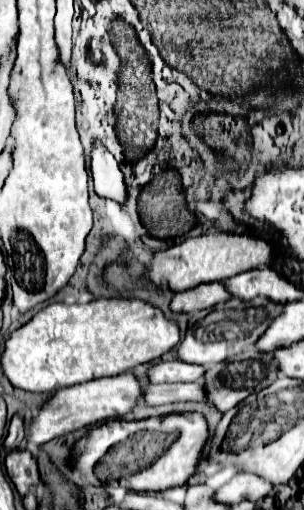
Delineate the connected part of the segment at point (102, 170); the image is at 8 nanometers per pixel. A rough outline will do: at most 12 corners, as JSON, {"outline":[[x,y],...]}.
{"outline":[[103,146],[93,150],[95,192],[119,204],[129,190],[117,160]]}

